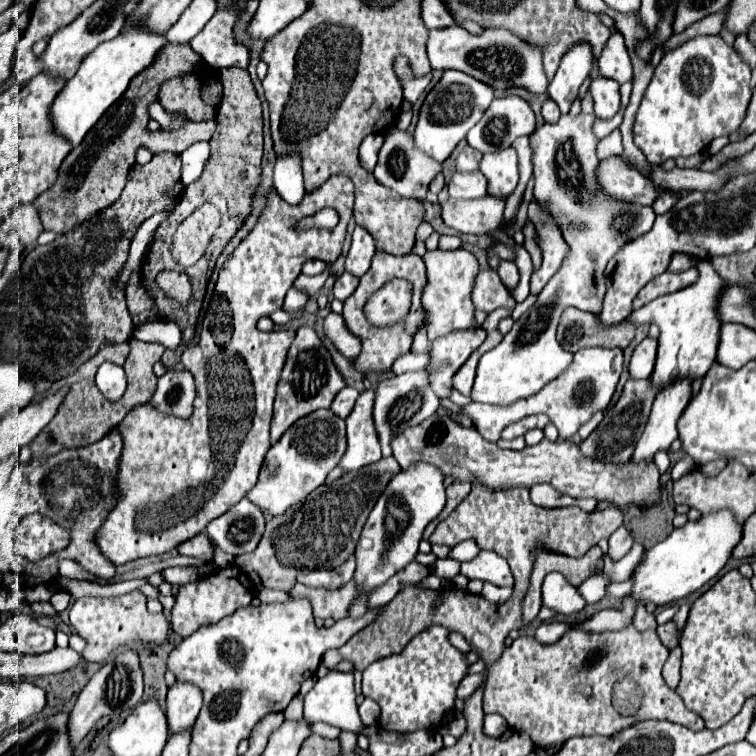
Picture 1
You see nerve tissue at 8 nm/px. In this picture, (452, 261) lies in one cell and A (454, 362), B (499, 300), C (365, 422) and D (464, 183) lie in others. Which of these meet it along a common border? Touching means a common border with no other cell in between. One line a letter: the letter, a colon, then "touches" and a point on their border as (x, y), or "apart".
A: touches (451, 331)
B: touches (471, 290)
C: apart
D: apart

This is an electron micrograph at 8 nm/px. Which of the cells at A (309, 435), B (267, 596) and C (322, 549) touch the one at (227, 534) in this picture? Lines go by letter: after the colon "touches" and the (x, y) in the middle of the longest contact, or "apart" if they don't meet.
A: touches (254, 503)
B: apart
C: touches (257, 544)

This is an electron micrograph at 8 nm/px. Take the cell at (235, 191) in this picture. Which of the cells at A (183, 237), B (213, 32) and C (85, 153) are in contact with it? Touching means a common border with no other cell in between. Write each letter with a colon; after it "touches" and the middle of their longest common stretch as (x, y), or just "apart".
A: touches (172, 254)
B: touches (229, 66)
C: touches (214, 117)

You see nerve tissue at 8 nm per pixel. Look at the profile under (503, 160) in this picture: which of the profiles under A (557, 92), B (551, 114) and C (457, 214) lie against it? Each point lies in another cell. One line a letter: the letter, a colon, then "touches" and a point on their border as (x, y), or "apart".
A: apart
B: apart
C: touches (497, 195)

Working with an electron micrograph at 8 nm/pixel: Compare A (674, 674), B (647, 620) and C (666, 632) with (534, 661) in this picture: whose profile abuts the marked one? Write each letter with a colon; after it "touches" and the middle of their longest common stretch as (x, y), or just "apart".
A: touches (662, 674)
B: touches (642, 631)
C: touches (661, 641)

